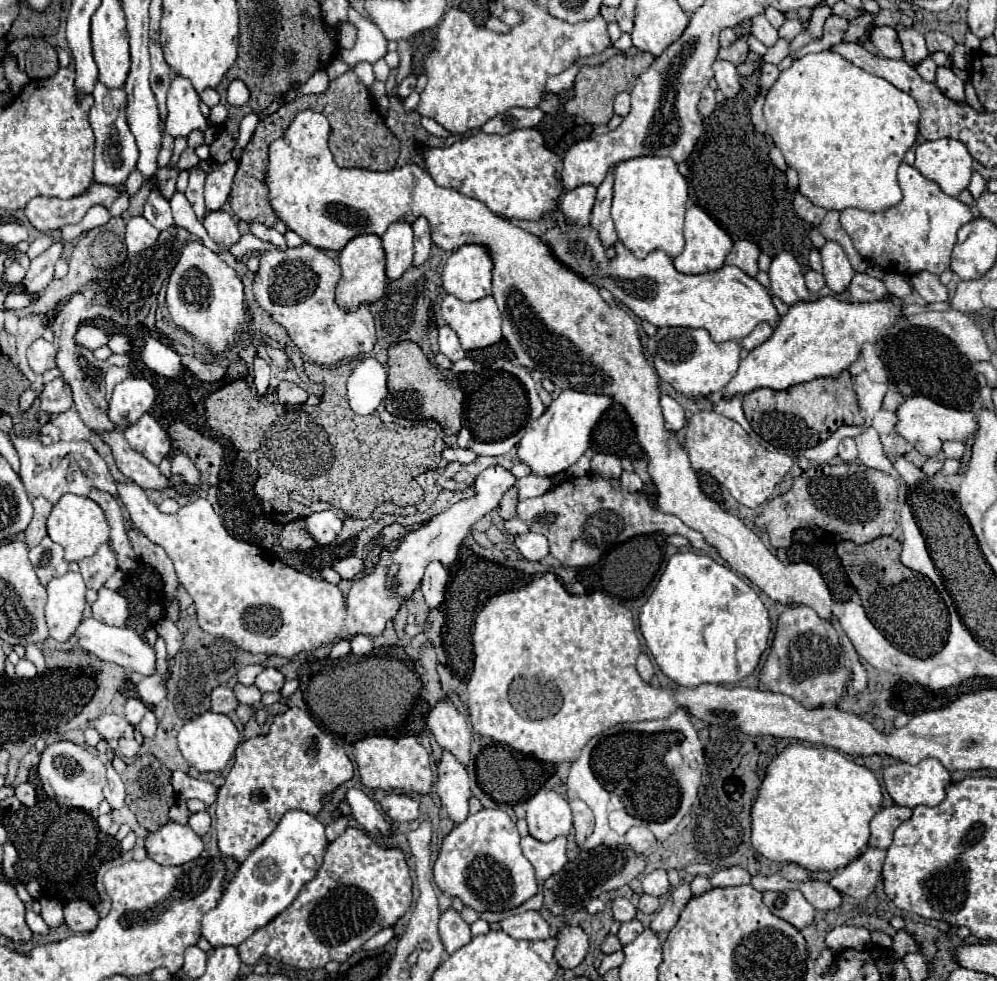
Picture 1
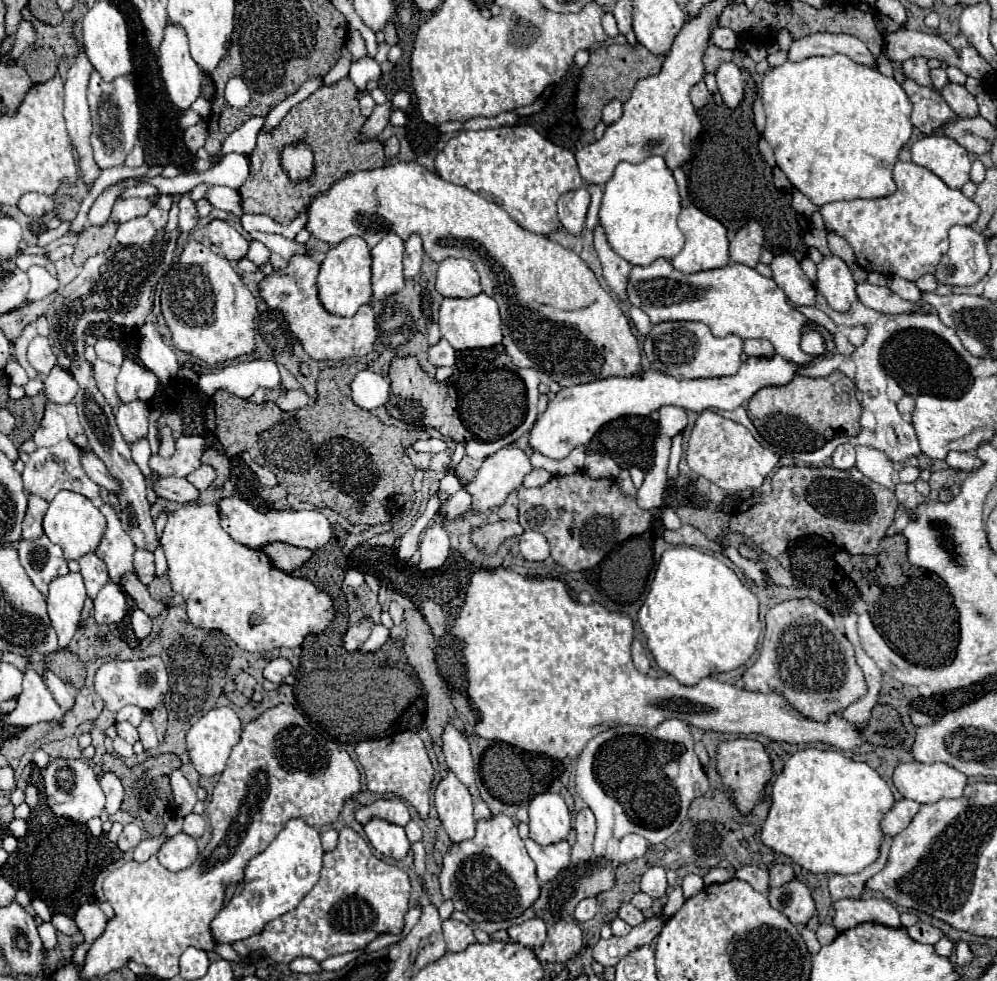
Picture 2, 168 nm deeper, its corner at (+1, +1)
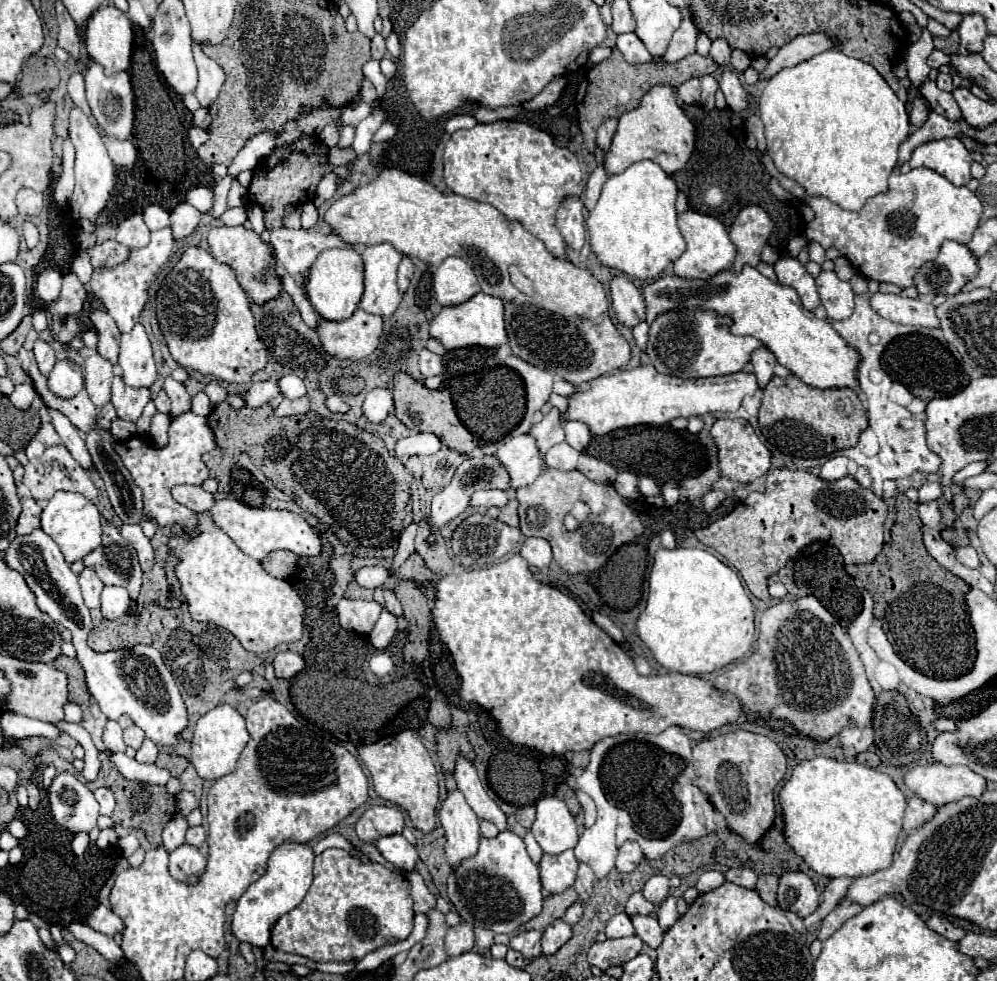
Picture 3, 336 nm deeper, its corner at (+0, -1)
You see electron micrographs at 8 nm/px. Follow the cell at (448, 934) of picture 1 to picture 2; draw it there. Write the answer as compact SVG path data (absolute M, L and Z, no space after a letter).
M446 919L442 923L442 931L444 931L446 947L448 947L450 953L464 951L468 945L472 945L476 941L474 933L472 933L472 927L462 923L462 921L456 921L456 919Z

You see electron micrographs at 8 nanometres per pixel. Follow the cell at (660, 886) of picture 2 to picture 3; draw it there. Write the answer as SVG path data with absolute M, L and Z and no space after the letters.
M653 875L643 887L643 895L653 905L663 903L667 899L667 893L669 893L669 879L665 875Z

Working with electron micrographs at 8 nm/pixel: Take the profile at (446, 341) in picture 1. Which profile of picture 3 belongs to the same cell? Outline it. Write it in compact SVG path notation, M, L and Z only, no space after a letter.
M423 349L419 353L419 369L423 377L431 377L431 375L439 375L443 371L443 361L439 355Z

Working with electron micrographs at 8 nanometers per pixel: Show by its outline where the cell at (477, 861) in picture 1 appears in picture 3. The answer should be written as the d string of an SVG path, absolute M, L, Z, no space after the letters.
M511 831L499 833L495 839L481 839L479 851L475 857L465 859L447 879L447 895L455 907L455 911L461 915L463 921L471 923L473 927L483 927L495 933L513 933L521 925L525 925L529 919L539 915L543 905L543 893L541 893L541 879L539 869L527 855L525 843L521 837L517 837Z

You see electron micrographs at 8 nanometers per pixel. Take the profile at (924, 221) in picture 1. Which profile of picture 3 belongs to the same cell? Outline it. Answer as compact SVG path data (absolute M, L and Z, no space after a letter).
M925 167L911 169L909 173L893 171L889 177L889 189L867 199L867 203L859 211L845 211L825 197L807 197L805 203L815 211L815 219L805 229L807 239L817 241L823 249L835 247L863 277L873 279L877 283L895 283L899 287L913 285L915 271L923 263L935 259L945 239L969 243L981 219L981 201L973 191L969 191L967 187L955 187L943 175Z

